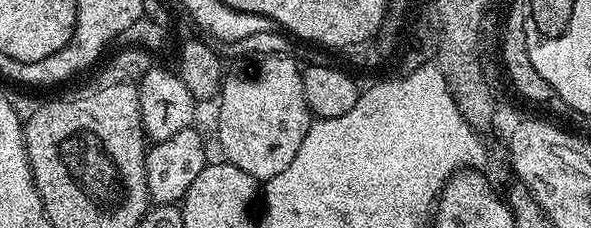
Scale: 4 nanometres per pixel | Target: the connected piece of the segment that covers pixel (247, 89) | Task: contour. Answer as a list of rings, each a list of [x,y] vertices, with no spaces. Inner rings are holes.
[[[273,56],[270,60],[255,65],[250,72],[224,77],[219,93],[221,105],[217,108],[217,140],[221,143],[222,154],[225,155],[222,157],[228,163],[239,166],[239,170],[258,182],[268,182],[275,178],[275,174],[280,174],[282,170],[287,170],[287,166],[291,166],[291,158],[295,158],[295,150],[299,150],[309,129],[311,113],[303,94],[301,74],[302,69],[297,68],[291,57]]]

